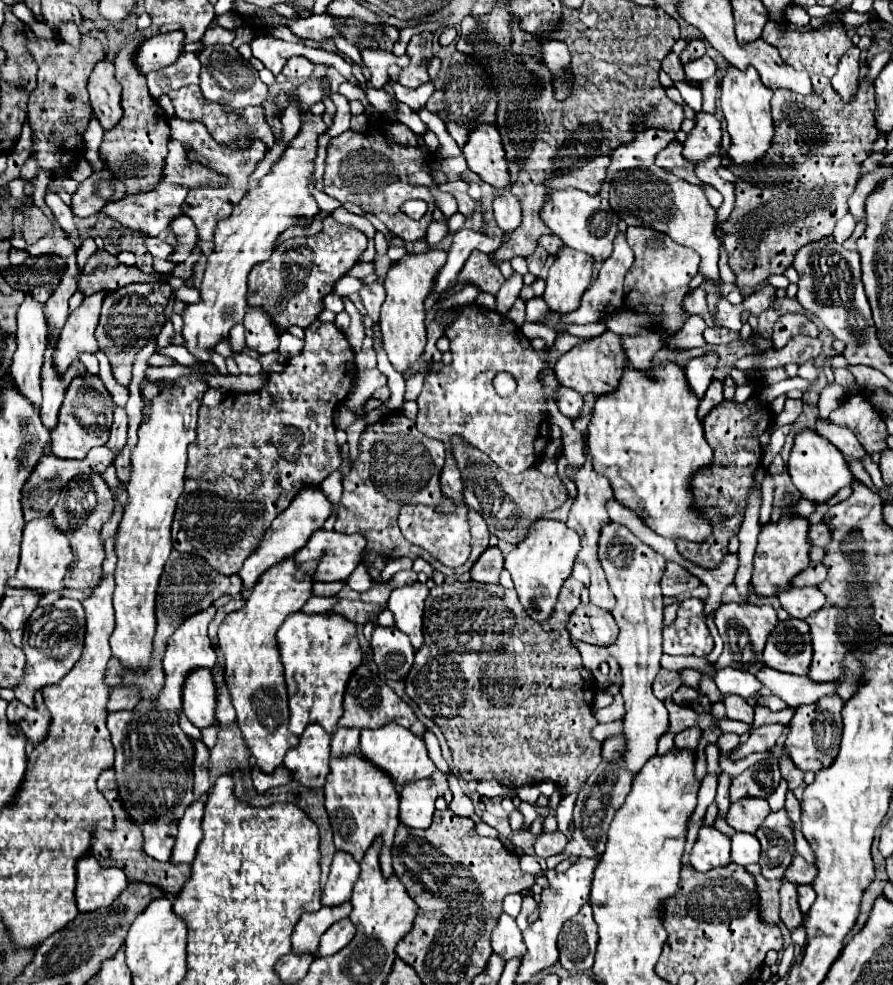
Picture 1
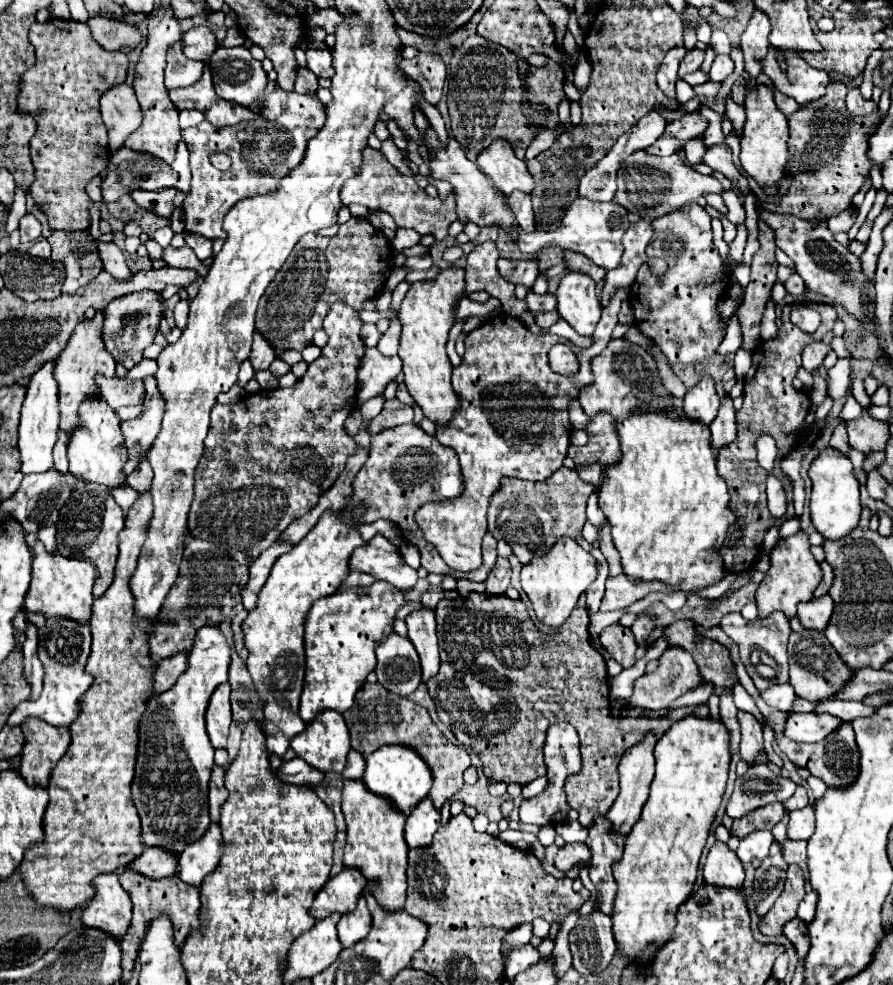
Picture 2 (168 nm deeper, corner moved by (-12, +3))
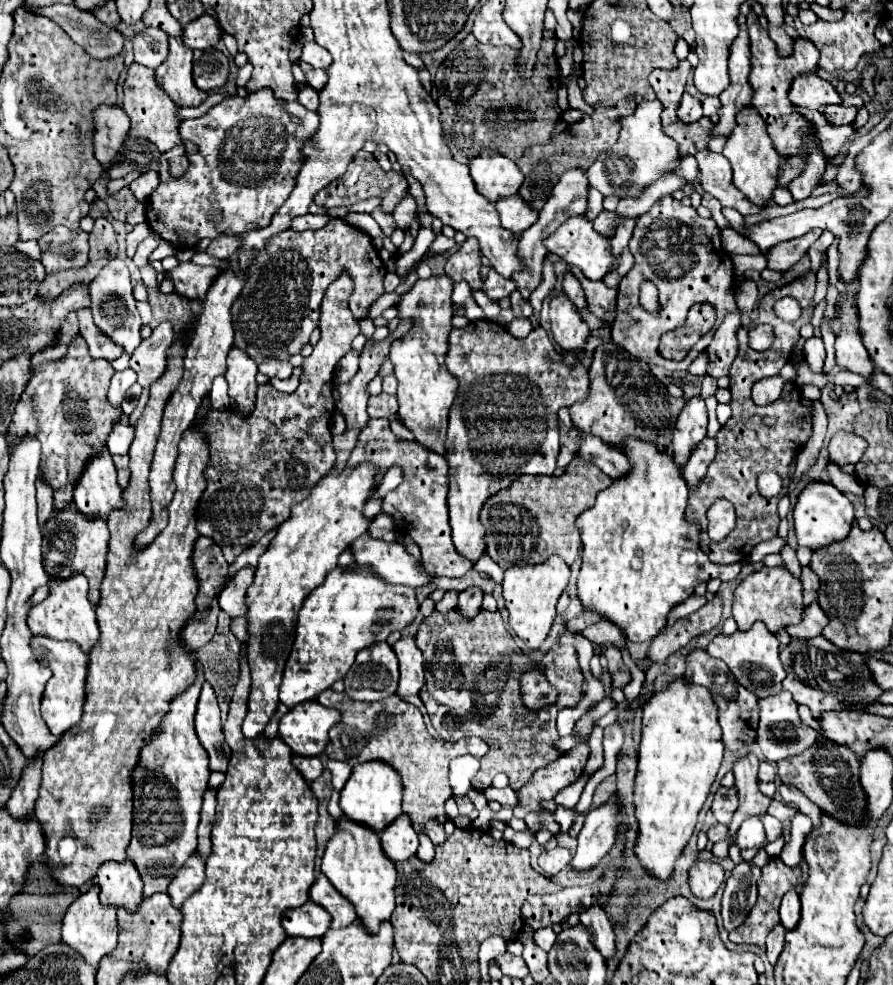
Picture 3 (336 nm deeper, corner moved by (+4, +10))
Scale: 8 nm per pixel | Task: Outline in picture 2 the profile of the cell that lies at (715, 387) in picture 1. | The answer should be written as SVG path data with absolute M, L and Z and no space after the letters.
M726 395L720 403L716 419L710 423L712 433L712 447L720 449L736 439L736 421L734 421L734 407L730 395Z

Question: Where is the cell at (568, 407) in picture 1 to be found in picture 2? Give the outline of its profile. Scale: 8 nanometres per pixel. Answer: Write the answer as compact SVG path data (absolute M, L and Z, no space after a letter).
M596 415L596 419L590 419L586 425L588 443L584 447L570 445L568 456L574 459L576 465L588 465L588 463L600 463L612 465L620 457L620 447L614 431L614 419L612 415Z

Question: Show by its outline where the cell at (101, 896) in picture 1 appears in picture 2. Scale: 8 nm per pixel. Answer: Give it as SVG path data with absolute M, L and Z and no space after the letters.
M102 873L94 879L94 897L82 913L82 923L100 927L122 939L132 917L128 891L118 883L116 873Z

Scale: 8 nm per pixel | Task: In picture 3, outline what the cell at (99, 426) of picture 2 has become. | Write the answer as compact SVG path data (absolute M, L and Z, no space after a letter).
M104 448L94 456L74 490L74 504L86 518L102 518L116 508L124 508L122 488L116 482L116 468L110 452Z

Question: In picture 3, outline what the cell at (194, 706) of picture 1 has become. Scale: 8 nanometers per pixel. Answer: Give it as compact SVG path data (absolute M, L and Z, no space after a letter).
M208 682L202 684L202 692L200 692L200 700L198 700L196 734L198 734L204 750L210 756L210 770L226 772L232 750L228 748L228 744L224 740L220 708L216 702L216 694Z

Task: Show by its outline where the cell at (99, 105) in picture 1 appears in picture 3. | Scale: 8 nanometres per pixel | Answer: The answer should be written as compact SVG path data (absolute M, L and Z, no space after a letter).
M100 106L94 112L94 122L96 122L94 152L104 170L108 170L114 164L116 154L120 152L128 136L130 118L118 106Z

